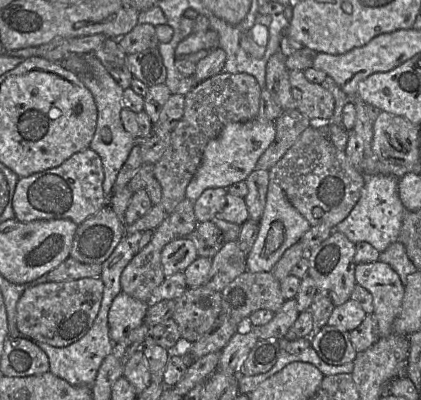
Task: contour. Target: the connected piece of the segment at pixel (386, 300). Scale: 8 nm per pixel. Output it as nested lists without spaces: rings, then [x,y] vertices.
[[[381,261],[359,263],[355,266],[356,283],[373,297],[374,316],[379,337],[393,334],[393,322],[398,316],[405,287],[390,265]]]

